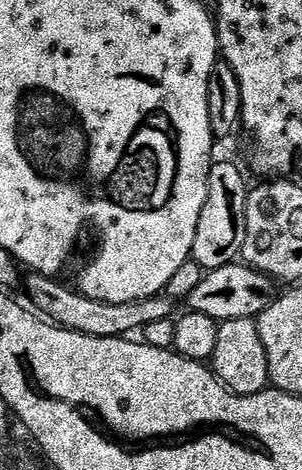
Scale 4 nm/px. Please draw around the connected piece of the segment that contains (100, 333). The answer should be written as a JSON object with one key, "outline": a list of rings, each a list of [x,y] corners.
{"outline":[[[49,277],[31,278],[29,297],[33,300],[32,308],[40,311],[62,329],[74,329],[92,337],[129,337],[136,334],[133,333],[136,329],[137,332],[145,330],[147,323],[159,323],[159,319],[170,319],[174,316],[174,302],[165,295],[148,297],[135,303],[99,303],[99,299],[91,299],[79,291],[70,289]]]}

